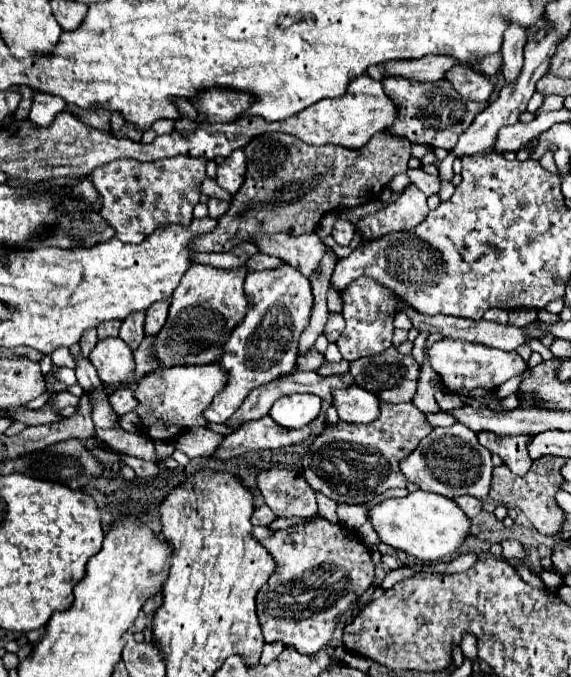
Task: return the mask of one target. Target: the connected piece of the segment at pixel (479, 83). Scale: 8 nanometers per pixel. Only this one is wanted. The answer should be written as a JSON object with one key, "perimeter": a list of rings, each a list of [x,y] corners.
{"perimeter":[[[469,65],[453,67],[445,77],[455,87],[455,91],[461,93],[461,97],[467,97],[469,101],[487,101],[493,93],[493,83],[489,81],[489,77],[477,73]]]}

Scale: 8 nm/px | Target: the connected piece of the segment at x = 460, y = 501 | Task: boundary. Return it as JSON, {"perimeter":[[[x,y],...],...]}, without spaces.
{"perimeter":[[[455,497],[453,499],[457,505],[461,505],[459,509],[471,519],[471,517],[475,517],[479,511],[481,511],[481,501],[479,499],[473,499],[473,497]]]}

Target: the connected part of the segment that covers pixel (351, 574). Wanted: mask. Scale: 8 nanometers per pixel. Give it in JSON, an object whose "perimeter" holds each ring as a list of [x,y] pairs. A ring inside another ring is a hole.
{"perimeter":[[[309,519],[299,525],[291,525],[287,529],[275,531],[271,537],[259,541],[275,559],[275,571],[267,579],[267,583],[257,593],[257,617],[263,629],[263,637],[267,643],[281,641],[285,647],[293,647],[299,653],[315,653],[329,645],[329,639],[337,627],[339,617],[345,609],[353,605],[353,601],[363,595],[373,583],[373,561],[369,557],[367,547],[363,545],[359,533],[349,531],[345,527],[329,525],[325,519]]]}

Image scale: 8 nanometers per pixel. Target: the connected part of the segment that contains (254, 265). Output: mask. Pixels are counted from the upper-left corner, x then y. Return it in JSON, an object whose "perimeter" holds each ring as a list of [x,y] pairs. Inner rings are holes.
{"perimeter":[[[255,253],[253,257],[249,257],[249,261],[245,265],[247,265],[249,271],[261,271],[261,269],[273,269],[279,263],[283,263],[283,261],[277,259],[277,257],[269,257],[269,255],[263,255],[263,253]]]}

